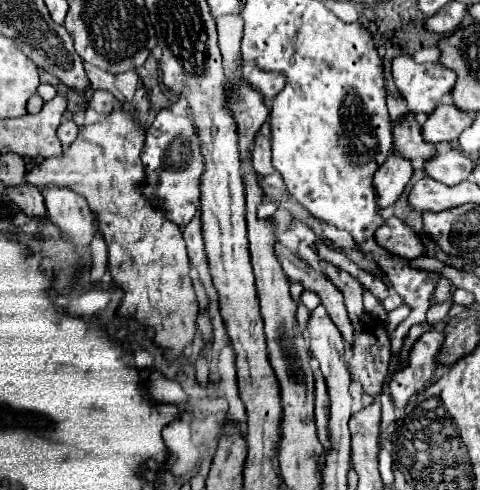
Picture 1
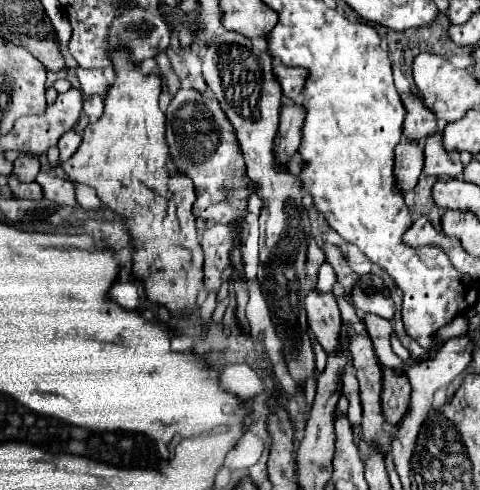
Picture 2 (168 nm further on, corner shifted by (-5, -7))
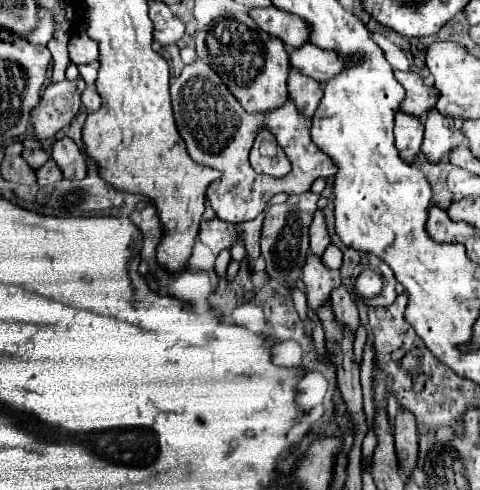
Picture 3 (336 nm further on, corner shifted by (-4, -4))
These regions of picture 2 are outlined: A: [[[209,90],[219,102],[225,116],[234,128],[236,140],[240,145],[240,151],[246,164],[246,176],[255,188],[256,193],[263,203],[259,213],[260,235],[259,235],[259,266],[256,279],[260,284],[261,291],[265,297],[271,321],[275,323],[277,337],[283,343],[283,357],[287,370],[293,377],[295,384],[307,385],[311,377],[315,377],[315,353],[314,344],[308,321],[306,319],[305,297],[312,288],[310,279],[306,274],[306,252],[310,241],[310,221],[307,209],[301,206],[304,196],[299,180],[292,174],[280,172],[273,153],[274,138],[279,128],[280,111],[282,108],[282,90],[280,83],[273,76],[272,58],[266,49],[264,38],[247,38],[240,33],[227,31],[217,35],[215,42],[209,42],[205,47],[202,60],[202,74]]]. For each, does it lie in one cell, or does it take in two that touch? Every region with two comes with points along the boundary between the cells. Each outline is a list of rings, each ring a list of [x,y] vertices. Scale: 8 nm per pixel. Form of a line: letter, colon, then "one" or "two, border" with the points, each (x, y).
A: one

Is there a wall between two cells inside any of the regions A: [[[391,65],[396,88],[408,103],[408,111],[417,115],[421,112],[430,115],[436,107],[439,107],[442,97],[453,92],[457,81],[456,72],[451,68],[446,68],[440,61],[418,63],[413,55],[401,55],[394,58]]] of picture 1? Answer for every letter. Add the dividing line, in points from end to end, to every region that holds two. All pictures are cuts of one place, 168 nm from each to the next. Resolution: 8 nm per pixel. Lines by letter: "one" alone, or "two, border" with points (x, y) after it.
A: one

